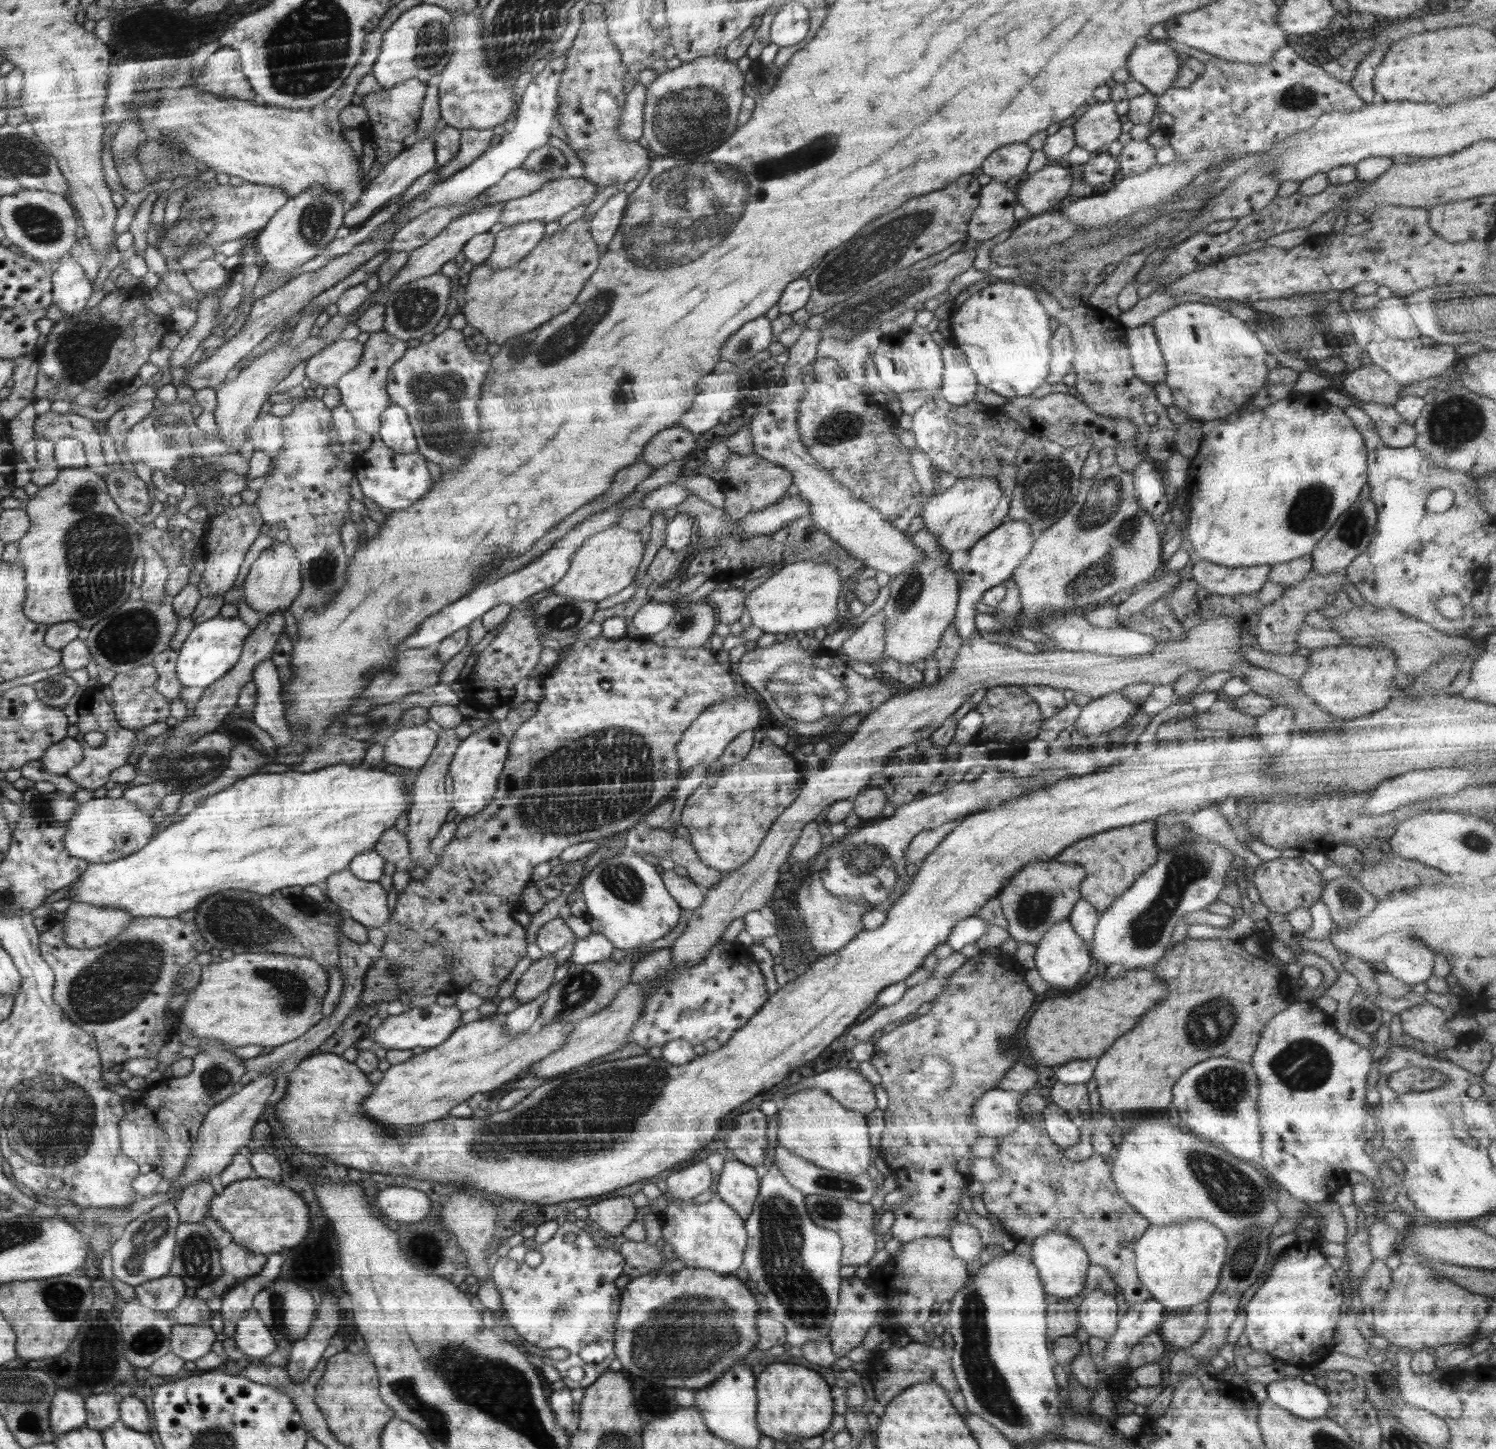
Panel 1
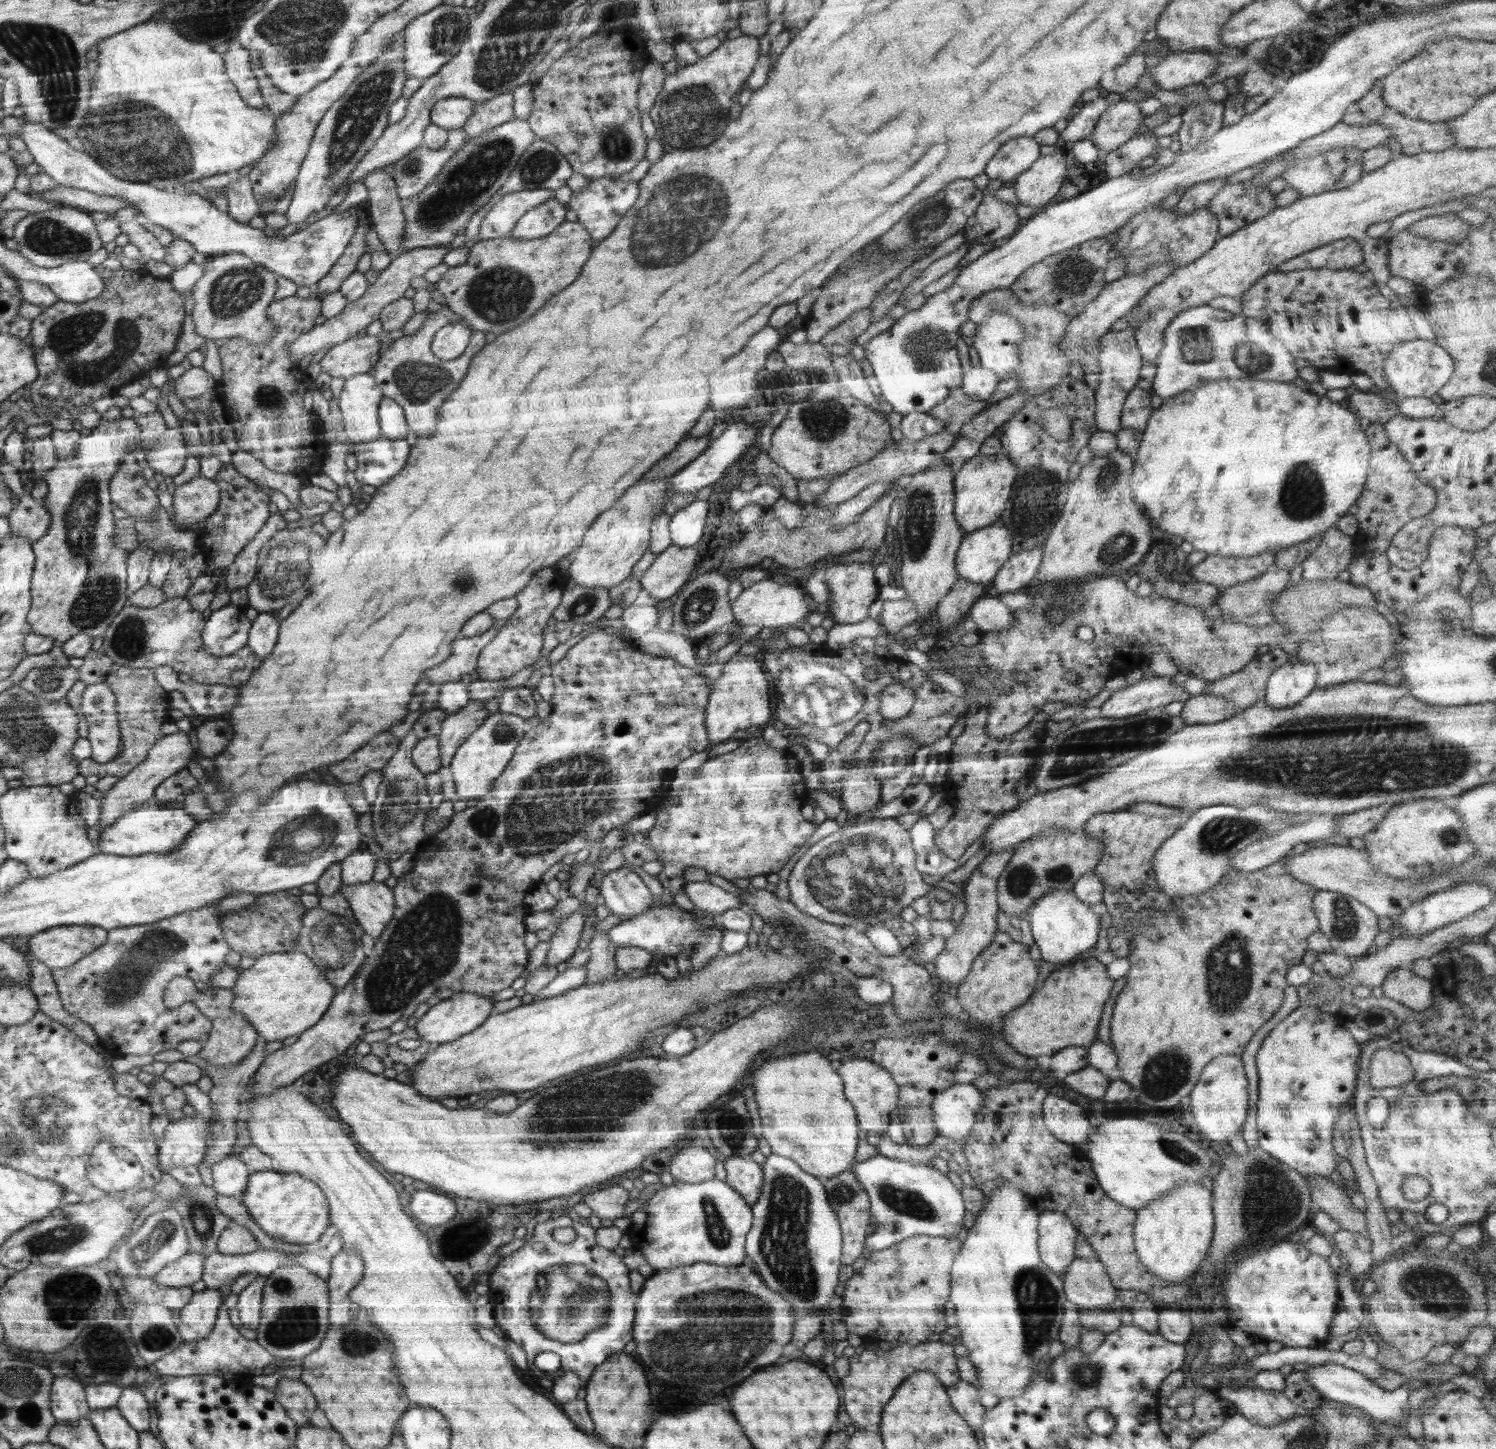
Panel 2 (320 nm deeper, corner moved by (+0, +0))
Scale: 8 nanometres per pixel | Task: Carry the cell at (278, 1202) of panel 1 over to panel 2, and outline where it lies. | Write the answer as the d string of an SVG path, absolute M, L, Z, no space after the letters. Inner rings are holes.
M276 1169L255 1172L249 1176L242 1194L243 1203L258 1228L272 1238L307 1247L318 1241L331 1226L329 1200L317 1184L310 1182L308 1177L300 1176L300 1173L280 1172Z

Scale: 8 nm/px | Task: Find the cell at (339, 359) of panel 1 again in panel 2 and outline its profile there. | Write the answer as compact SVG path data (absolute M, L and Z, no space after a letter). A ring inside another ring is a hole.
M364 335L361 337L351 336L348 340L334 345L319 362L321 372L327 372L332 377L350 378L354 375L368 372L379 362L380 340L378 336Z

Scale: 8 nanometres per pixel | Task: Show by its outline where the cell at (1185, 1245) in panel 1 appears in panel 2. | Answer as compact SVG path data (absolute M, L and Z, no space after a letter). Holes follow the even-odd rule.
M1180 1183L1164 1196L1150 1201L1136 1211L1134 1246L1139 1261L1154 1276L1166 1282L1181 1283L1198 1271L1198 1264L1208 1255L1215 1216L1212 1196L1200 1183Z

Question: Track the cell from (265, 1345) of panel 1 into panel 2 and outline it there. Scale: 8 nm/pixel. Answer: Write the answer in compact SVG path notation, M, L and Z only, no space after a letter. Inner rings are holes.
M266 1275L251 1282L240 1294L238 1294L237 1308L240 1312L242 1326L257 1330L262 1322L263 1288L265 1287Z

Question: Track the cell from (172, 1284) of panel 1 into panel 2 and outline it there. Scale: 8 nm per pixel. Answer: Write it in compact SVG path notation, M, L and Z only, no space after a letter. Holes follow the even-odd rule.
M201 1252L186 1253L167 1264L153 1279L170 1288L192 1286L203 1278L206 1258Z

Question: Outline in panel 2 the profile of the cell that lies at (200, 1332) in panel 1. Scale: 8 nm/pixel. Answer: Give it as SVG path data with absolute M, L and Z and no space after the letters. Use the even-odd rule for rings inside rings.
M207 1288L194 1292L187 1306L178 1310L179 1335L184 1341L206 1339L215 1328L216 1312L220 1307L218 1290Z

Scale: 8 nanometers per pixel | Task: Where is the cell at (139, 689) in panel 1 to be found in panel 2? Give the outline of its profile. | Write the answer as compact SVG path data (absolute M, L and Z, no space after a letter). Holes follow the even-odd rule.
M121 666L116 672L109 674L105 679L110 686L112 694L116 695L116 710L118 724L121 732L122 751L115 760L110 763L100 764L88 758L79 762L79 774L89 780L101 779L104 777L117 776L122 778L130 774L135 767L143 763L156 744L163 738L160 726L170 720L168 714L168 692L155 677L155 670L150 668L131 668Z

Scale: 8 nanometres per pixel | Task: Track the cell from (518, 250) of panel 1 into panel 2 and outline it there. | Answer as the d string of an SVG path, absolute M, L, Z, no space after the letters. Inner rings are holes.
M555 198L546 200L539 207L532 208L516 223L511 236L522 240L534 240L550 235L556 227L560 227L566 221L565 209L566 207Z

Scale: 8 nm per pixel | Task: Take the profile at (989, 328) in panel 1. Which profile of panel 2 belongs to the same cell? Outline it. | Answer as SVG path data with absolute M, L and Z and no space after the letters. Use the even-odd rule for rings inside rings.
M1007 310L987 317L986 322L978 324L974 348L982 367L993 370L1000 380L1010 378L1019 363L1017 346L1024 340L1024 329Z

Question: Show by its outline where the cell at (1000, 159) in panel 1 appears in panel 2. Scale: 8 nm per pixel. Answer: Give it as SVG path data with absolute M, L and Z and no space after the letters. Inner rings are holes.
M1033 137L1008 140L988 162L984 173L990 179L1000 179L1004 185L1008 185L1040 158L1040 144Z

